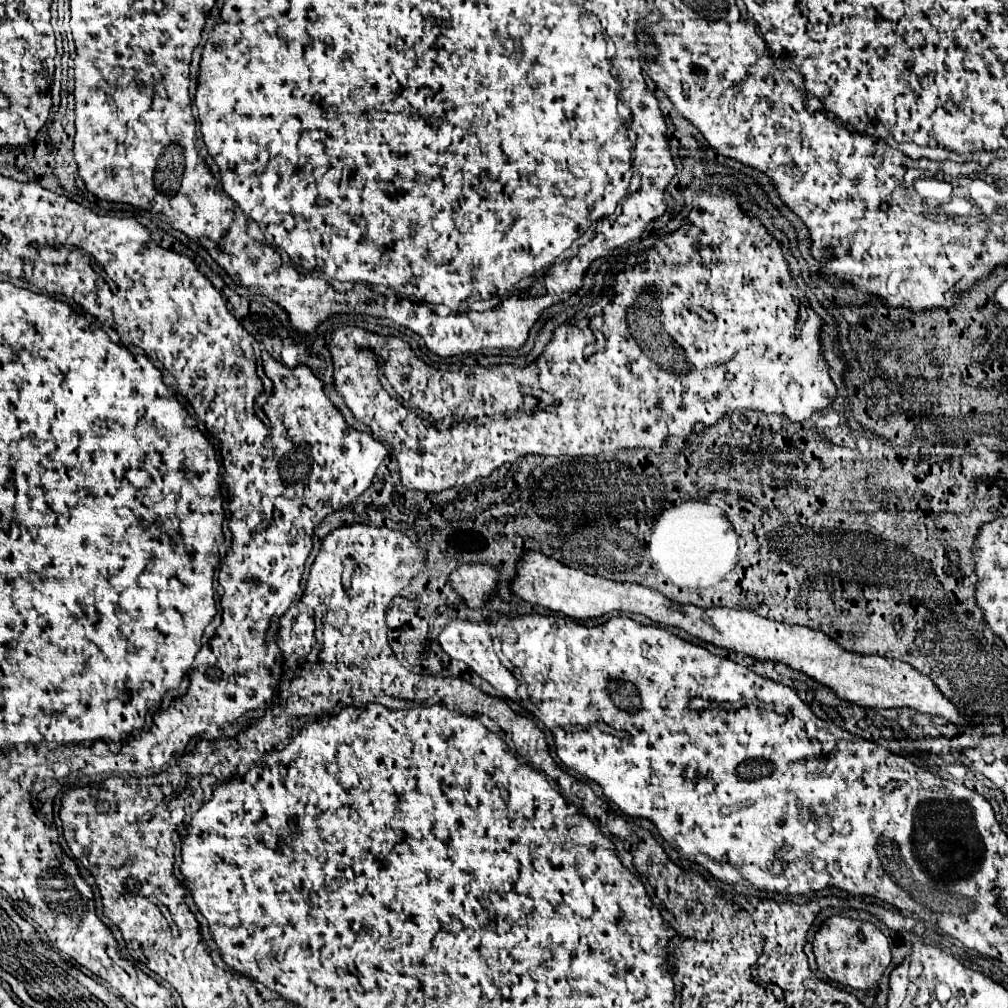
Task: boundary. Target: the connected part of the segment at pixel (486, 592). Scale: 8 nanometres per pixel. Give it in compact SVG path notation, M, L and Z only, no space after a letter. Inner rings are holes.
M460 565L452 575L450 581L454 583L454 589L464 597L466 605L470 609L480 609L484 601L494 591L498 573L494 567L482 567L482 565Z

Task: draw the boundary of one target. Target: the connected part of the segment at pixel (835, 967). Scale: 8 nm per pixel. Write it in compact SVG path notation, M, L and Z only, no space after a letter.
M832 915L820 925L814 935L812 951L816 955L818 969L824 975L852 989L868 989L878 985L884 969L890 963L890 945L886 935L870 921L856 921L842 915Z

